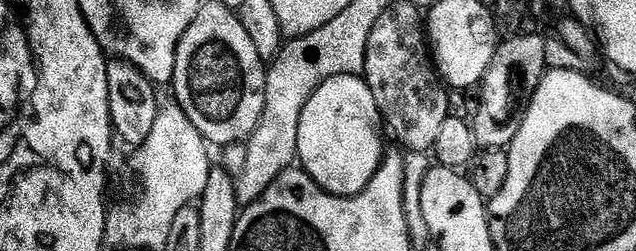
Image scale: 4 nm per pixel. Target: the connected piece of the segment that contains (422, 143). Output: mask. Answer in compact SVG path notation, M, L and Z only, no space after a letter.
M426 29L419 38L387 38L387 30L375 38L375 33L369 32L362 77L369 92L373 92L373 100L377 100L382 125L391 129L392 136L404 146L404 151L434 151L441 128L448 125L447 109L451 102L447 99L448 87L435 69Z

